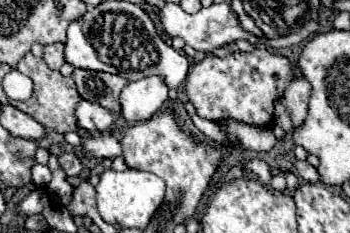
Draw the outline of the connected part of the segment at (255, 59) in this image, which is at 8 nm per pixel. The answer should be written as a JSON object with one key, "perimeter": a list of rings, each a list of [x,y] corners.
{"perimeter":[[[256,47],[256,51],[250,53],[230,53],[226,57],[216,57],[216,55],[206,55],[200,63],[196,63],[186,77],[186,95],[190,99],[190,103],[194,105],[196,113],[208,121],[226,121],[226,119],[234,119],[234,121],[242,121],[260,129],[270,129],[272,121],[274,121],[274,103],[278,101],[278,97],[284,95],[286,87],[294,81],[302,77],[302,69],[298,69],[298,63],[292,63],[288,57],[284,55],[276,55],[270,53],[266,47]]]}

